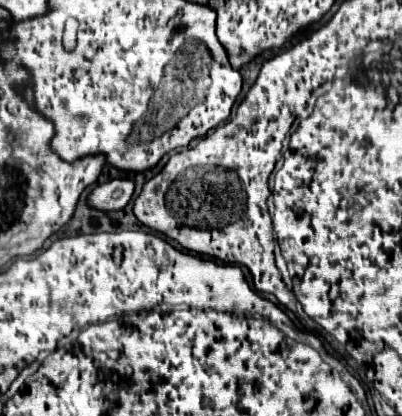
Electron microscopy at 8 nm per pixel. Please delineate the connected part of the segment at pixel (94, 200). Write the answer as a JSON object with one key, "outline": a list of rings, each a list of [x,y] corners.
{"outline":[[[114,178],[110,182],[98,184],[88,196],[88,204],[102,212],[122,210],[134,194],[134,180],[130,178]]]}

